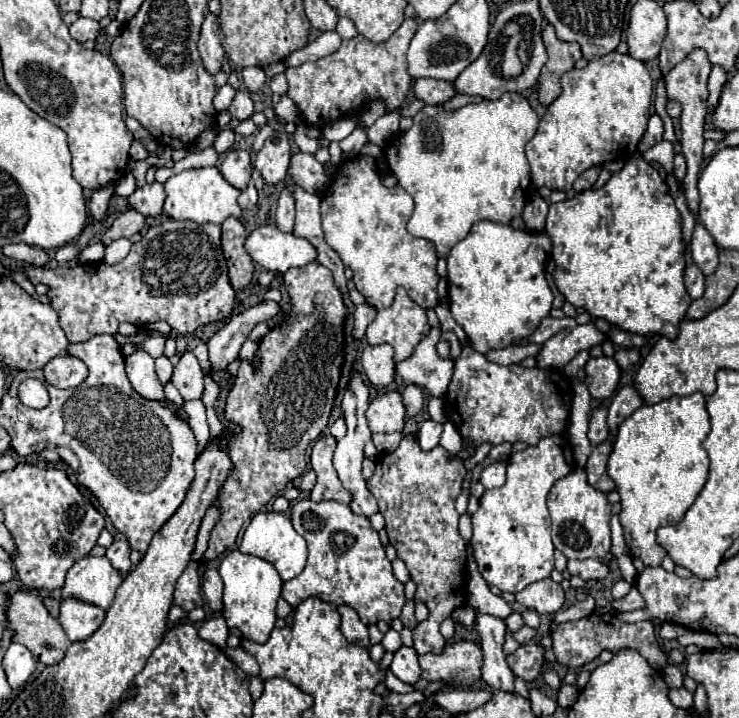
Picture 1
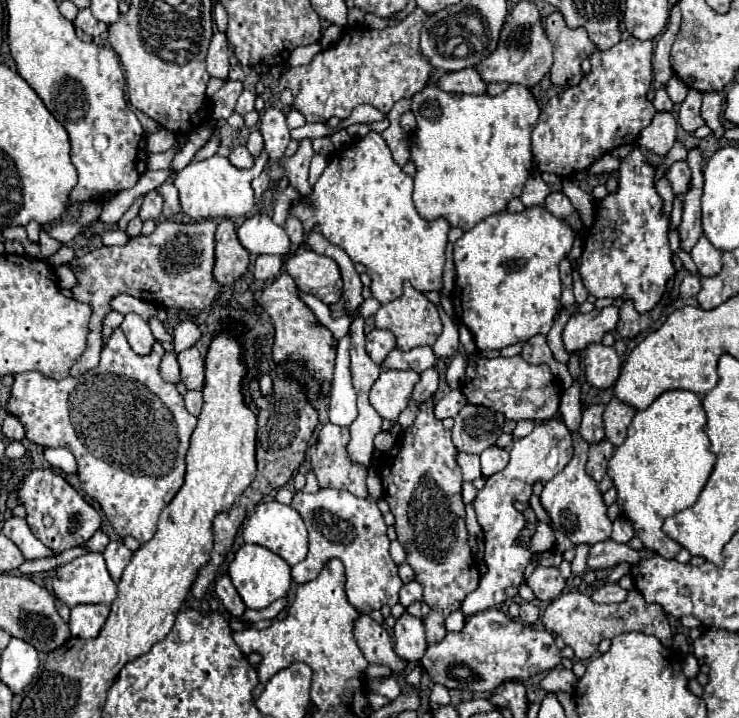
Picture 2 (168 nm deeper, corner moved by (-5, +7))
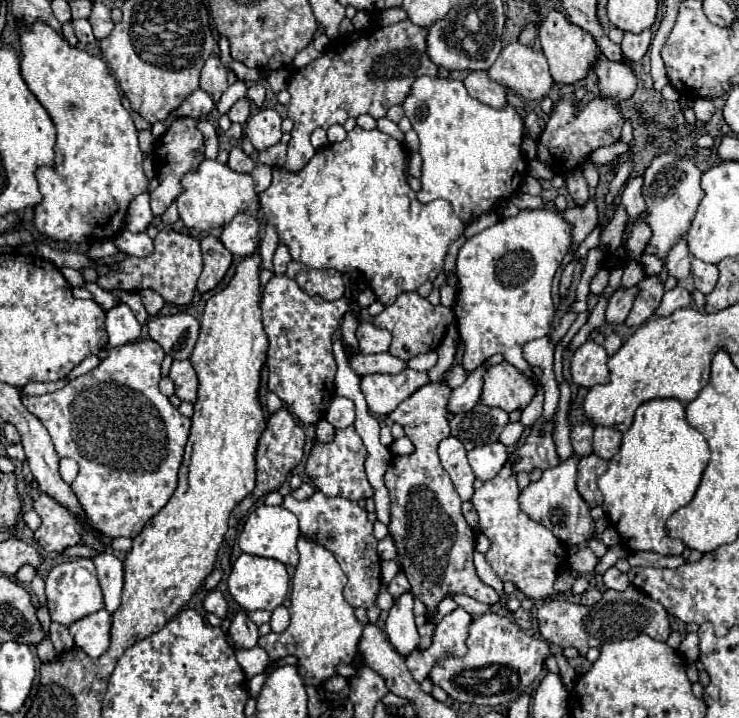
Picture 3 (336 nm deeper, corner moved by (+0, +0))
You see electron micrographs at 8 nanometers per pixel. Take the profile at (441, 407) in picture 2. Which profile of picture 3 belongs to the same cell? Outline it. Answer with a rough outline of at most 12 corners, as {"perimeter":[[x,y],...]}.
{"perimeter":[[495,354],[469,373],[467,381],[451,391],[447,411],[451,415],[471,411],[479,401],[483,373],[501,363]]}

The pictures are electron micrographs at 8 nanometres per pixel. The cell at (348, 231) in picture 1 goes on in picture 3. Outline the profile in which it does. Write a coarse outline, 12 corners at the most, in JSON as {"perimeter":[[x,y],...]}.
{"perimeter":[[355,127],[261,209],[293,261],[375,299],[435,281],[465,227],[405,147]]}

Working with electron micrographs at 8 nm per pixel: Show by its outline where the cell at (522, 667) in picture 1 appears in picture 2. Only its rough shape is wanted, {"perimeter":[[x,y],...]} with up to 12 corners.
{"perimeter":[[496,608],[428,646],[432,682],[494,692],[556,666],[548,630]]}

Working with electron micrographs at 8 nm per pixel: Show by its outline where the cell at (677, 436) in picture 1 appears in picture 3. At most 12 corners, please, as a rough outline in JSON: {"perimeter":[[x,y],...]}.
{"perimeter":[[677,399],[635,411],[597,479],[631,551],[681,555],[665,533],[709,463]]}

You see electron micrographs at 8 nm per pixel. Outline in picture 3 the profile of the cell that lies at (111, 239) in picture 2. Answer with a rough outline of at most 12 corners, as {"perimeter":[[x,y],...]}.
{"perimeter":[[121,231],[115,245],[121,253],[147,257],[153,241],[147,233]]}

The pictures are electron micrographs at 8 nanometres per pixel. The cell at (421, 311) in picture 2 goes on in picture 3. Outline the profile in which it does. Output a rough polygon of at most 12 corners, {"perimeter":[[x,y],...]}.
{"perimeter":[[401,293],[373,319],[389,353],[409,361],[439,347],[453,313]]}

